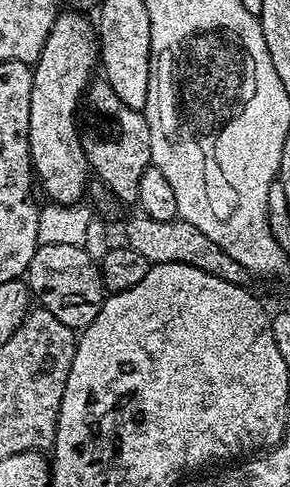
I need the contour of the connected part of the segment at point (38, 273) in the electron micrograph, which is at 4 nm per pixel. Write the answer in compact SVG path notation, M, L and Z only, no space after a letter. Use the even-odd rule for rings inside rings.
M40 245L25 274L25 284L32 298L42 308L57 315L65 327L76 331L86 329L93 319L97 319L97 311L101 311L105 300L103 274L96 258L94 261L87 251L81 245Z

